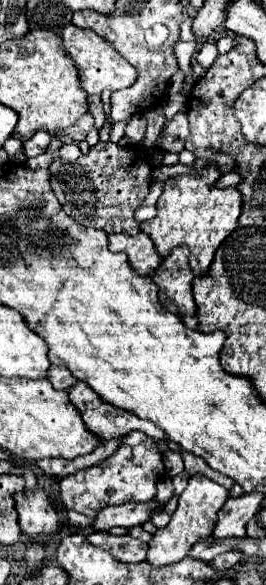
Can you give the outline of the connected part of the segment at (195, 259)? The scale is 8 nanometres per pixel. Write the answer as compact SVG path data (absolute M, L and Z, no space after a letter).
M209 164L201 172L169 178L165 182L161 198L157 200L157 216L141 222L141 230L149 234L161 258L165 258L175 246L189 246L191 270L195 276L203 276L209 270L209 264L215 256L215 248L219 248L221 240L225 240L237 228L237 218L241 214L239 190L217 188L215 180L219 176L221 172L215 168L215 164Z

